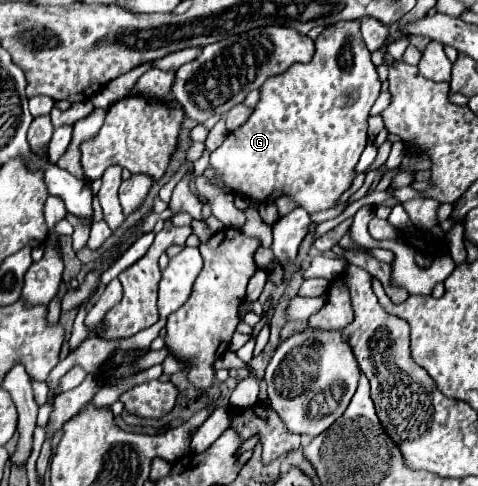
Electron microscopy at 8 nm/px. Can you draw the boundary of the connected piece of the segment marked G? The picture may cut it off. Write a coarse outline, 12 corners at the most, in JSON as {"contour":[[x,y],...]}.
{"contour":[[357,20],[211,152],[253,204],[337,206],[381,92]]}

